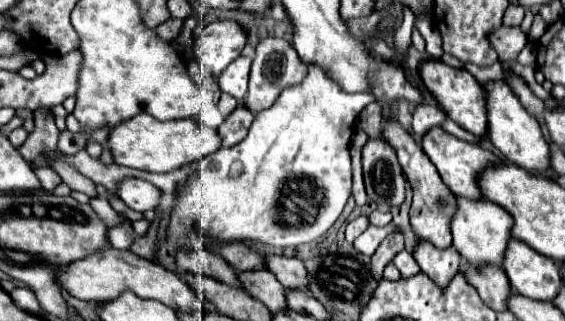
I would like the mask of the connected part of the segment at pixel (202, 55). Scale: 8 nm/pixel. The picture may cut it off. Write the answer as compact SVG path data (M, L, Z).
M217 20L217 22L211 22L211 24L203 26L203 32L195 40L195 58L197 58L199 64L209 68L213 78L217 78L241 54L245 42L247 42L247 34L237 22L231 22L231 20L221 22L221 20Z

